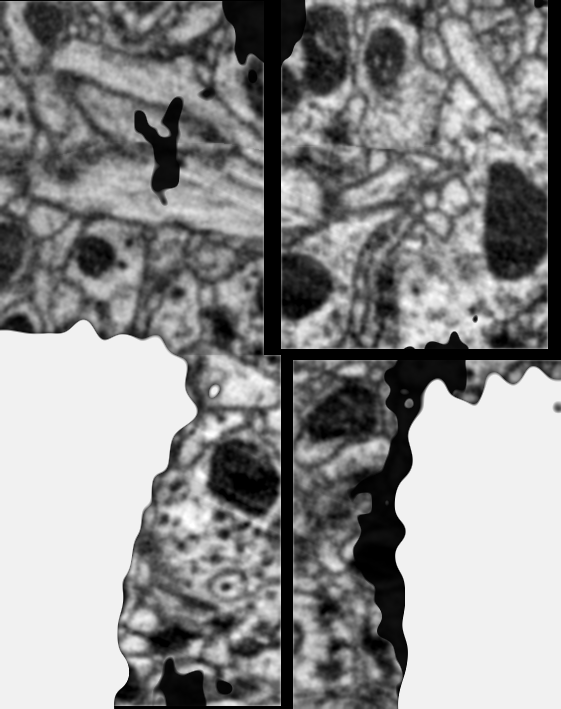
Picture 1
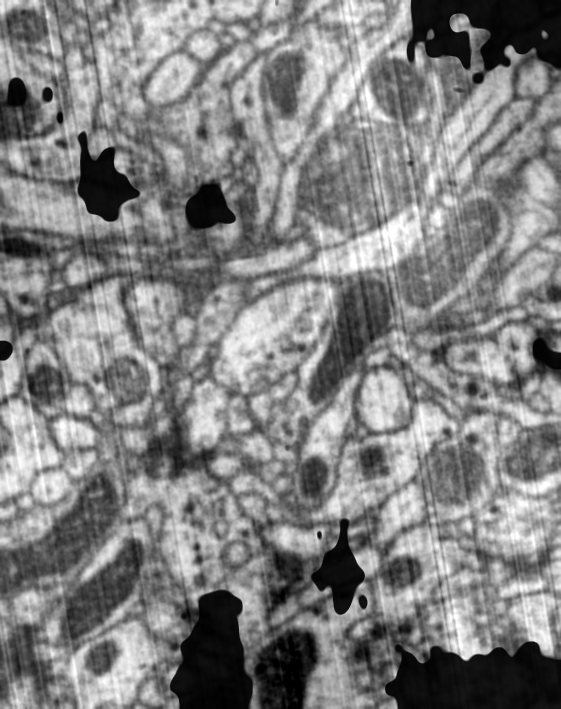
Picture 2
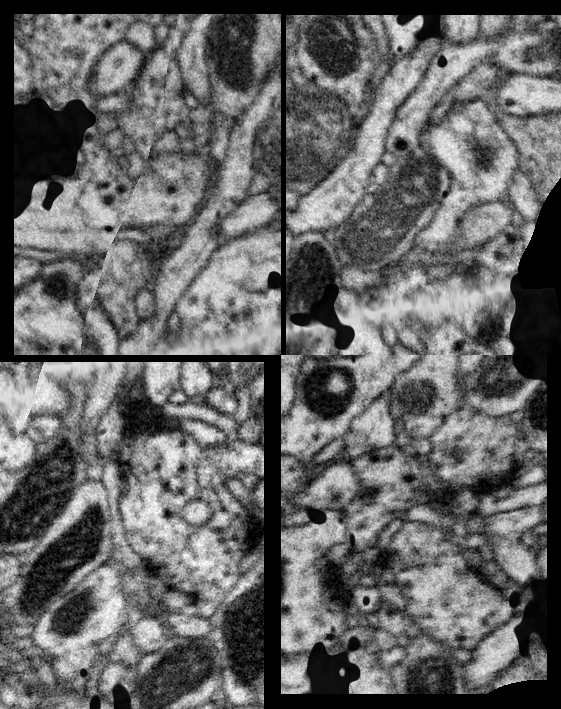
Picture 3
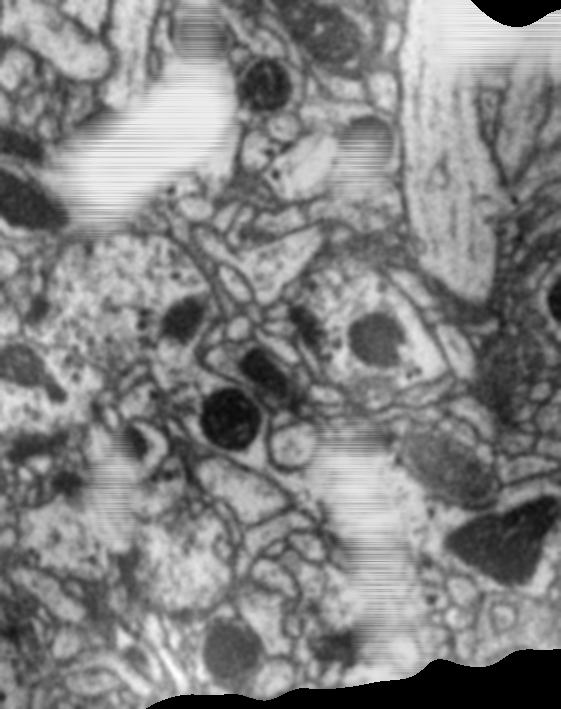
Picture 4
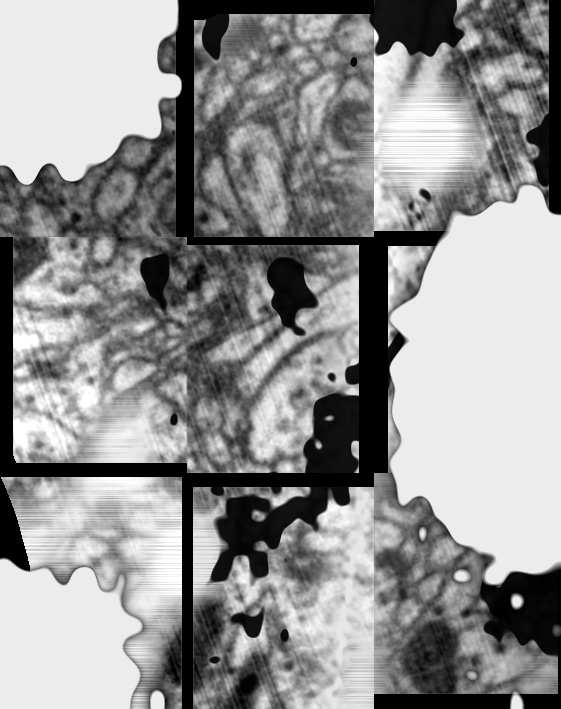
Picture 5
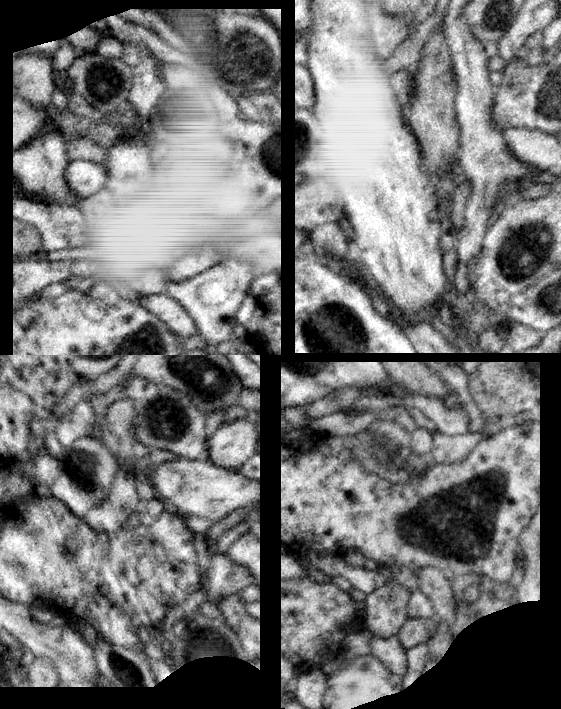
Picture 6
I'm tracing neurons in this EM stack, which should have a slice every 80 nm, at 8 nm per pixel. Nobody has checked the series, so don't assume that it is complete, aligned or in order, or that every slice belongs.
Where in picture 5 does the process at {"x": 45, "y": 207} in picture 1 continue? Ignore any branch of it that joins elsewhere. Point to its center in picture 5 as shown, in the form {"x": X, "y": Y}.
{"x": 128, "y": 375}

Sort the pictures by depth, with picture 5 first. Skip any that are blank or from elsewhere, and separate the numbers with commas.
5, 2, 3, 4, 6, 1

